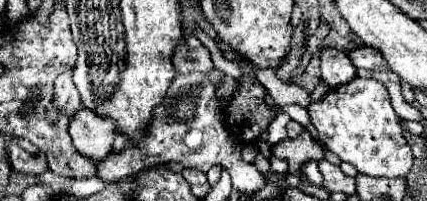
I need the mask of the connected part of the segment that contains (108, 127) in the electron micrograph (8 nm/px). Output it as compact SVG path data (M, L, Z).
M85 107L79 109L69 121L69 135L73 139L73 147L91 161L107 157L115 139L115 129L117 123L111 117L97 115Z

